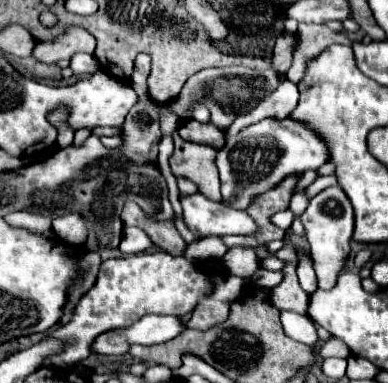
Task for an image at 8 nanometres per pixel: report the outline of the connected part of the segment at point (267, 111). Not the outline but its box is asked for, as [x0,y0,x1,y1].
[226,79,298,135]

